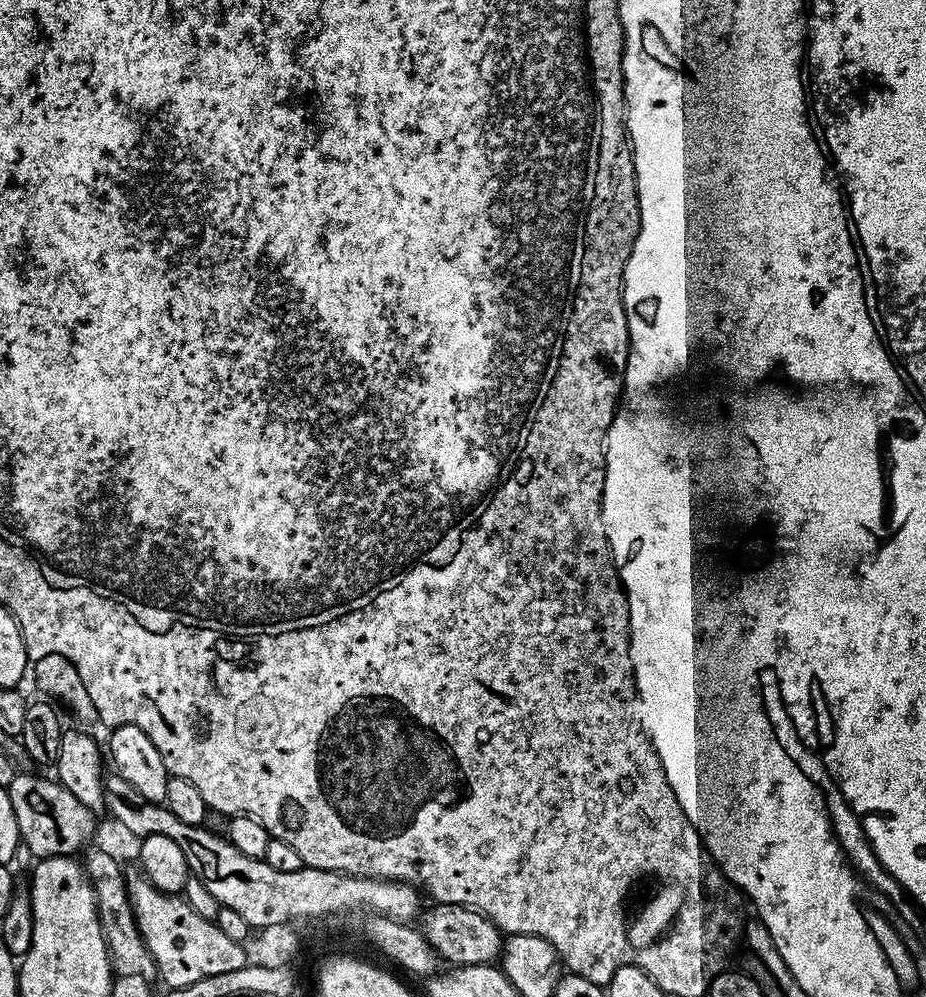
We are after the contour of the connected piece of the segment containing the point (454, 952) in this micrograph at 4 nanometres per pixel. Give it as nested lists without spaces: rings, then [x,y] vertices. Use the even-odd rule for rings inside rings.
[[[433,903],[431,907],[429,912],[427,909],[419,917],[418,927],[426,942],[445,965],[461,968],[475,964],[490,964],[499,957],[502,951],[502,933],[489,916],[457,904]]]

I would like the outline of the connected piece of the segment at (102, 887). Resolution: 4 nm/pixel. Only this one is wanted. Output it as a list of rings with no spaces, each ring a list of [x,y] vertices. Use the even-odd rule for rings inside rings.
[[[91,848],[83,853],[85,856],[82,856],[82,863],[84,873],[92,881],[92,889],[96,895],[98,918],[108,947],[108,956],[112,960],[112,971],[117,977],[141,976],[144,980],[155,981],[158,976],[156,963],[138,930],[136,916],[132,912],[132,903],[128,901],[125,869],[123,867],[120,869],[119,862],[106,849]]]

